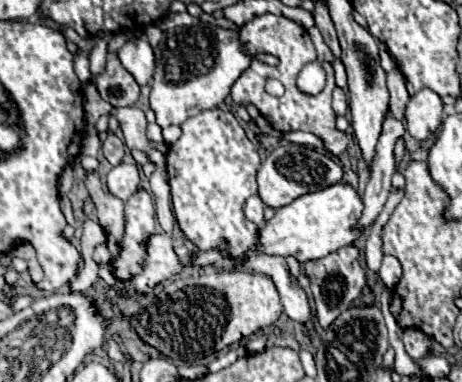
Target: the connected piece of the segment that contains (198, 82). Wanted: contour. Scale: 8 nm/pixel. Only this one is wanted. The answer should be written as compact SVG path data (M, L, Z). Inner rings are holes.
M200 22L164 32L164 40L158 46L158 62L150 92L150 108L156 112L156 122L162 128L170 124L180 126L186 118L216 108L230 94L232 84L250 62L252 58L244 52L240 42L240 30Z

